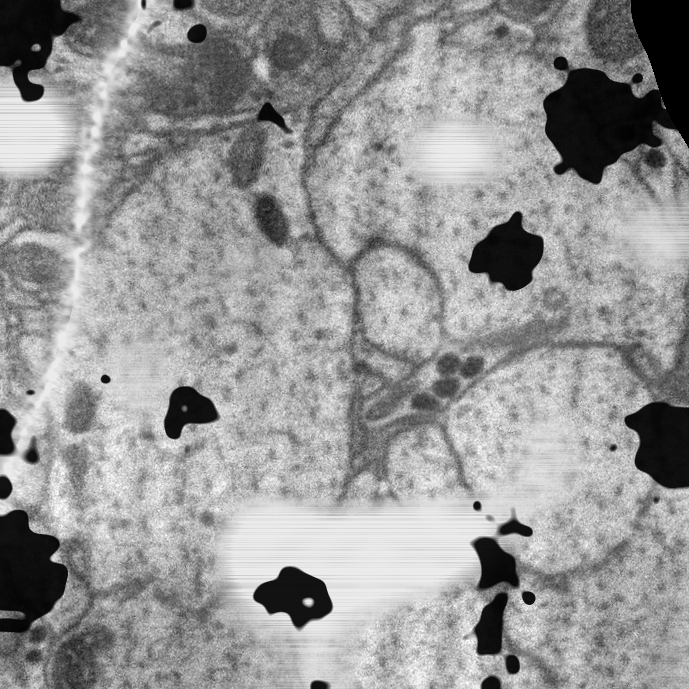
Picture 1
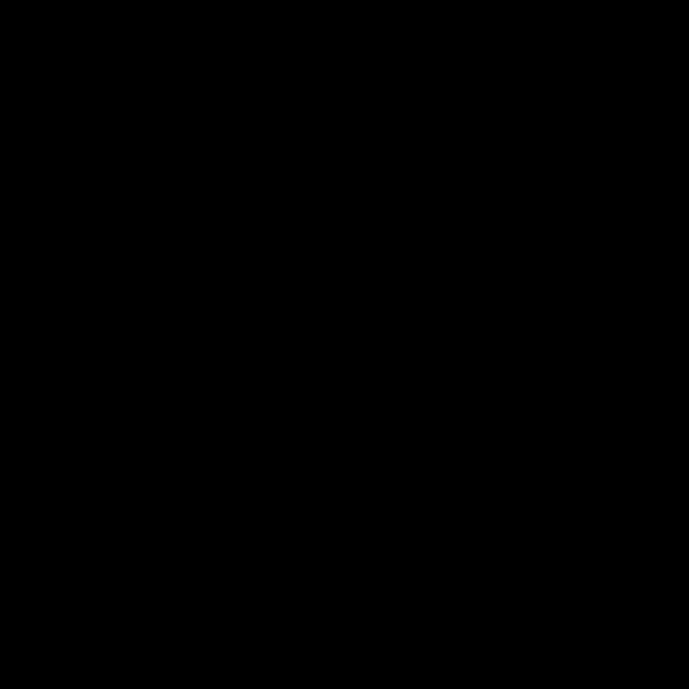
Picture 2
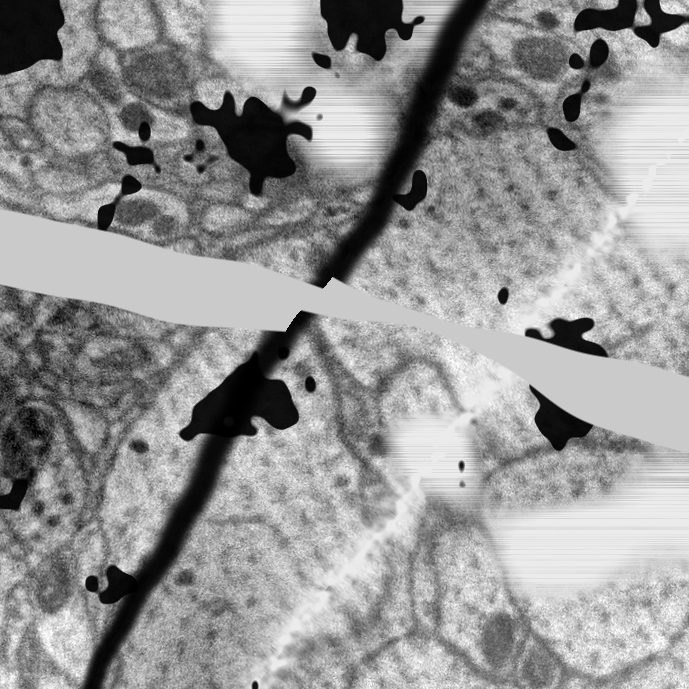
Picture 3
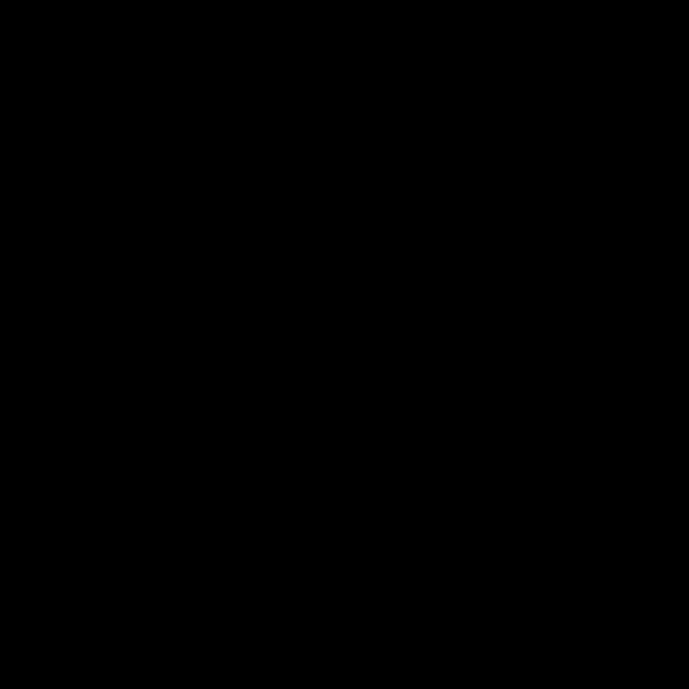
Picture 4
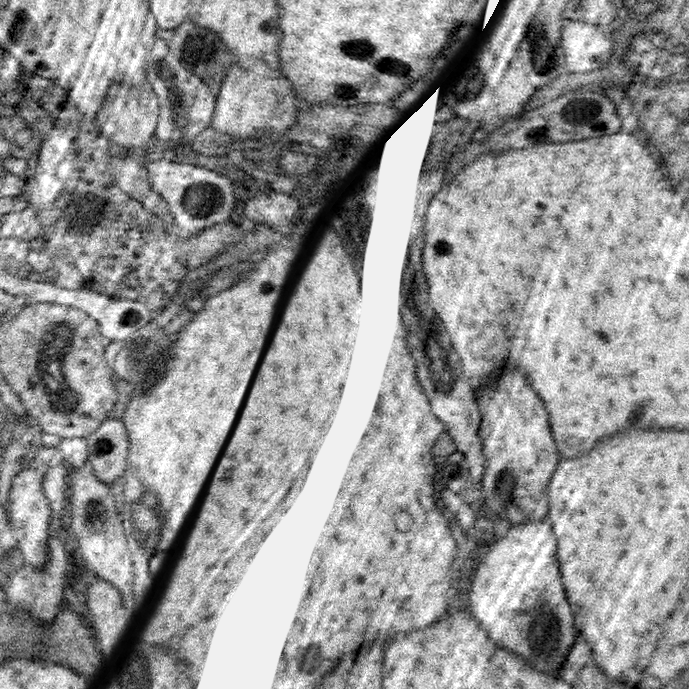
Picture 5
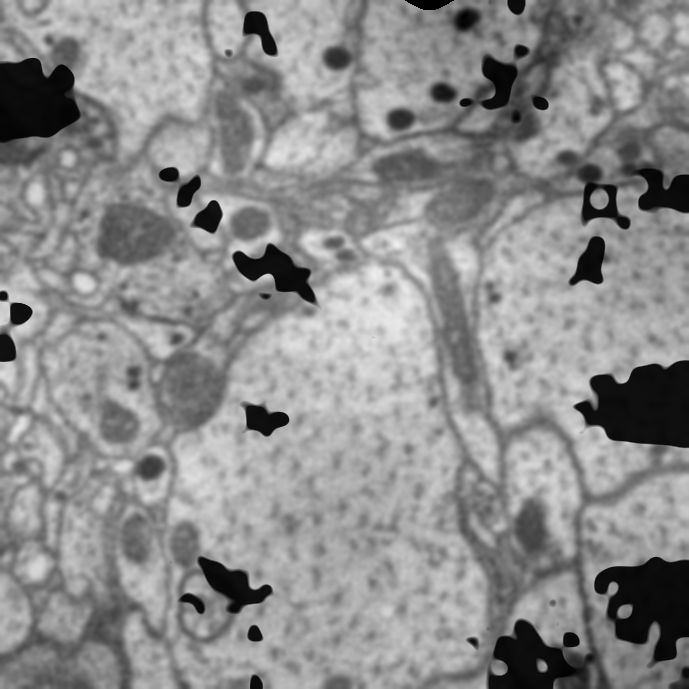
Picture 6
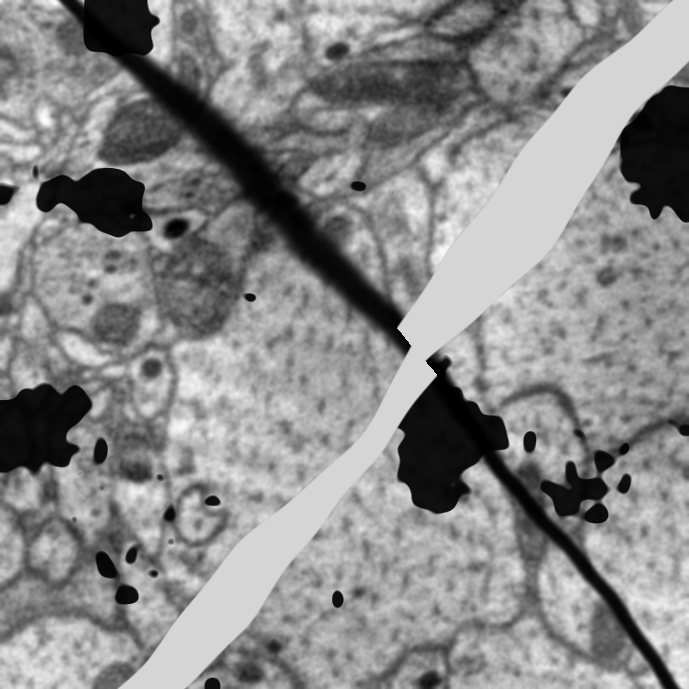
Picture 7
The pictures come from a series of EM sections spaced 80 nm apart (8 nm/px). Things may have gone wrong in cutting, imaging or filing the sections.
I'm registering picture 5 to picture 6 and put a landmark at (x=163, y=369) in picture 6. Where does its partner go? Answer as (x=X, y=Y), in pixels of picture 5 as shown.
(x=116, y=348)

